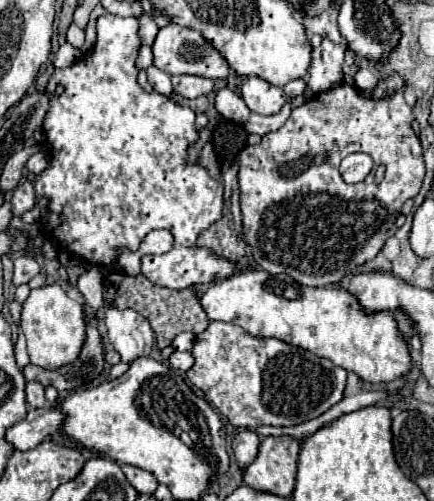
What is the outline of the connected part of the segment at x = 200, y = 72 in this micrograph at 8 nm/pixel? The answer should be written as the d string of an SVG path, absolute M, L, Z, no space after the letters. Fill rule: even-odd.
M171 24L167 28L161 28L155 44L153 44L153 64L175 76L175 74L193 74L193 76L203 76L203 78L227 78L229 76L229 64L225 62L225 58L221 58L221 52L213 46L209 46L209 42L205 42L205 38L201 38L201 34L193 28L185 28L185 26L177 26Z

